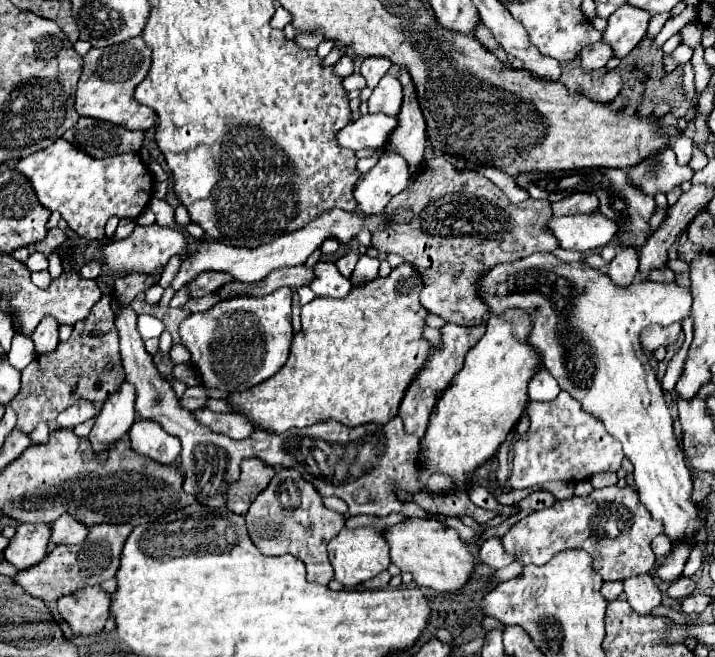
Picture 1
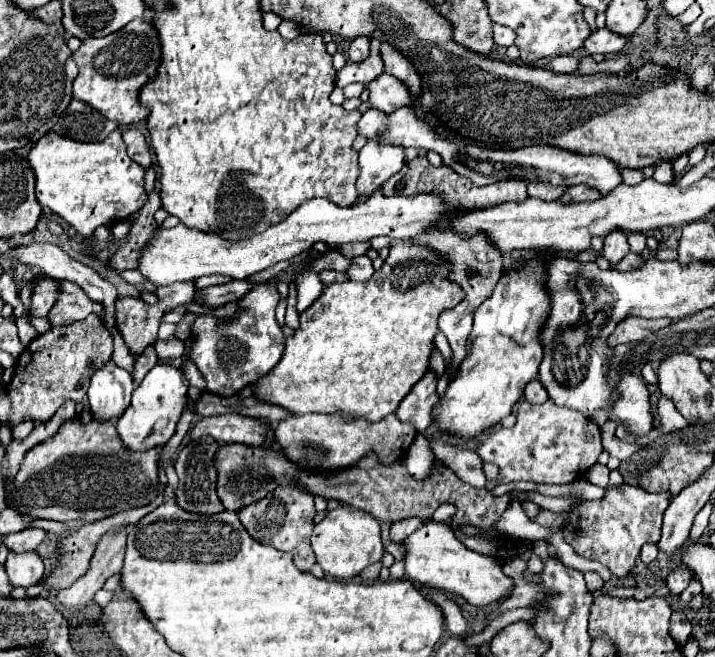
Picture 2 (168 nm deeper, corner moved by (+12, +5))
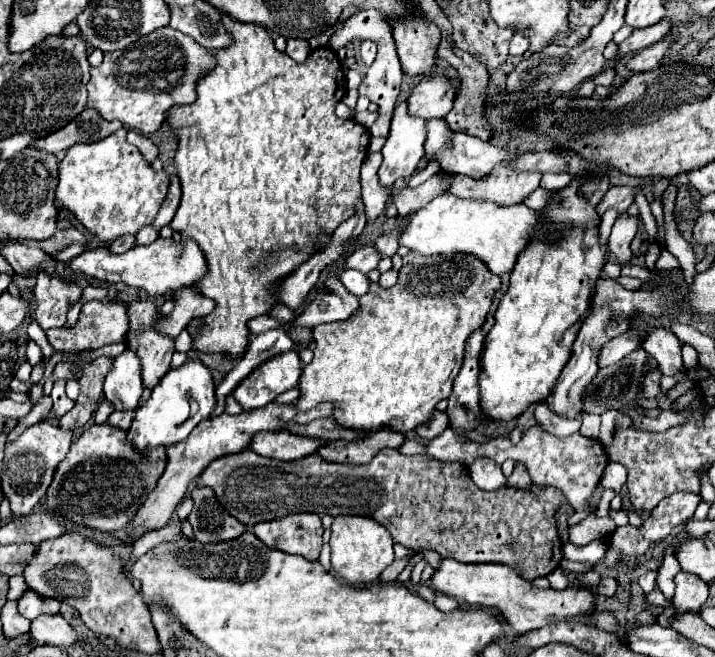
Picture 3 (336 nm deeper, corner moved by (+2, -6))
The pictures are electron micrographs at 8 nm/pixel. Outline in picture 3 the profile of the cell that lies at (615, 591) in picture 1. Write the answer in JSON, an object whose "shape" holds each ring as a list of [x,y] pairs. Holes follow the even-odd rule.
{"shape":[[[602,578],[600,584],[598,584],[598,588],[596,588],[596,592],[598,592],[600,596],[614,596],[616,588],[618,588],[618,584],[616,584],[614,578]]]}

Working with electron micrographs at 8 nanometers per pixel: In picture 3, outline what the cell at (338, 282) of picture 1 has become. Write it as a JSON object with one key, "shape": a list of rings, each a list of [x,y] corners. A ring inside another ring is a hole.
{"shape":[[[346,270],[342,274],[342,284],[348,288],[348,292],[356,294],[356,296],[362,296],[368,292],[370,288],[370,280],[366,274],[358,272],[358,270]]]}

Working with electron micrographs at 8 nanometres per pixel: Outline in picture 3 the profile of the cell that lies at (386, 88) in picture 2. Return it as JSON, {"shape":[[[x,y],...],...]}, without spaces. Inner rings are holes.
{"shape":[[[434,74],[424,76],[420,84],[408,96],[408,110],[412,116],[430,120],[430,118],[444,118],[454,104],[456,98],[456,84],[450,76]]]}

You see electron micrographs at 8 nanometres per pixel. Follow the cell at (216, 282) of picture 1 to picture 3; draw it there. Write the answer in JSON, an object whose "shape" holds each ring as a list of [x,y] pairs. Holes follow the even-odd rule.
{"shape":[[[150,300],[130,304],[128,348],[138,352],[142,362],[144,388],[150,390],[170,370],[170,360],[174,354],[174,340],[154,330],[154,322],[158,318],[160,316],[156,316],[156,306]]]}

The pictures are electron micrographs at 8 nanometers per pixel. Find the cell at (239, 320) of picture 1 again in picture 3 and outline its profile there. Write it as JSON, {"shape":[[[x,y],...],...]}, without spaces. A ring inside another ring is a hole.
{"shape":[[[296,352],[278,354],[274,360],[268,360],[262,368],[250,374],[232,396],[246,410],[254,410],[272,402],[278,394],[296,388],[298,378],[302,374],[302,362]]]}

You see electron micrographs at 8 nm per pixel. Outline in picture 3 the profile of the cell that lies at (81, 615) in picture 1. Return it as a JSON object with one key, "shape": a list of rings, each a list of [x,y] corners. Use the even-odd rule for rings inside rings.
{"shape":[[[270,402],[264,408],[248,410],[248,412],[242,412],[238,416],[222,414],[218,418],[202,420],[202,424],[198,424],[198,428],[194,428],[194,432],[190,432],[190,436],[186,440],[182,440],[182,444],[174,444],[174,448],[168,448],[166,470],[160,476],[154,492],[150,492],[150,496],[146,498],[142,508],[138,510],[134,524],[144,524],[146,528],[164,528],[170,522],[176,506],[182,502],[182,498],[188,490],[188,484],[194,478],[198,478],[198,474],[202,474],[206,464],[214,462],[218,456],[226,456],[226,454],[246,450],[250,446],[250,440],[254,438],[254,434],[284,430],[290,424],[308,424],[308,422],[318,420],[318,418],[332,418],[332,414],[334,414],[334,404],[318,404],[314,410],[298,412],[294,408],[294,404]]]}

